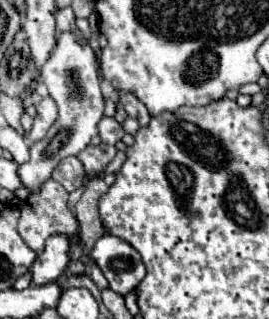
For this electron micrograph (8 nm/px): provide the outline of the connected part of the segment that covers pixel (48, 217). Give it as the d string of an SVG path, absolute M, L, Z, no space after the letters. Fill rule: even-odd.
M49 180L47 186L43 186L43 190L39 190L39 194L31 194L23 202L21 218L19 218L19 234L39 254L45 248L45 240L51 234L59 234L59 232L65 232L65 234L71 236L71 262L75 262L75 260L87 262L89 258L83 254L83 248L81 248L79 240L77 240L77 236L79 236L79 222L71 214L71 210L67 208L67 190L59 182Z

